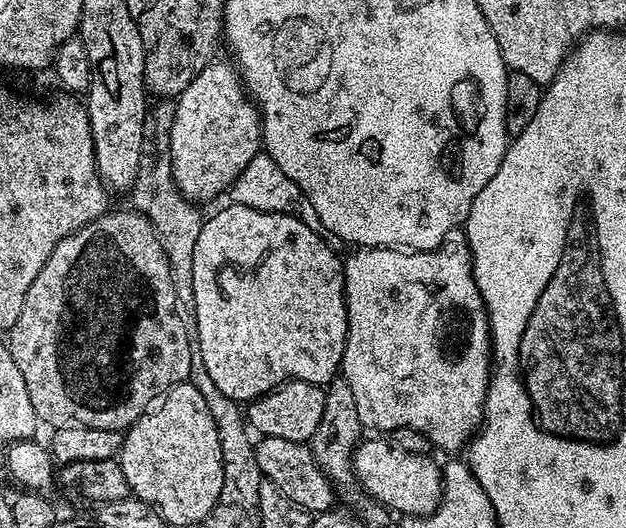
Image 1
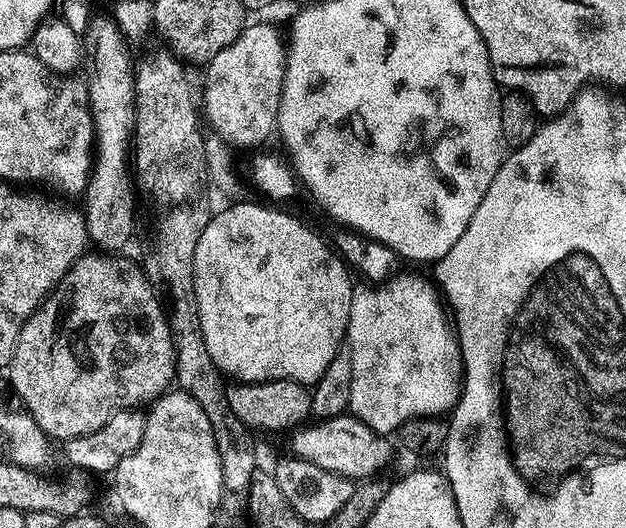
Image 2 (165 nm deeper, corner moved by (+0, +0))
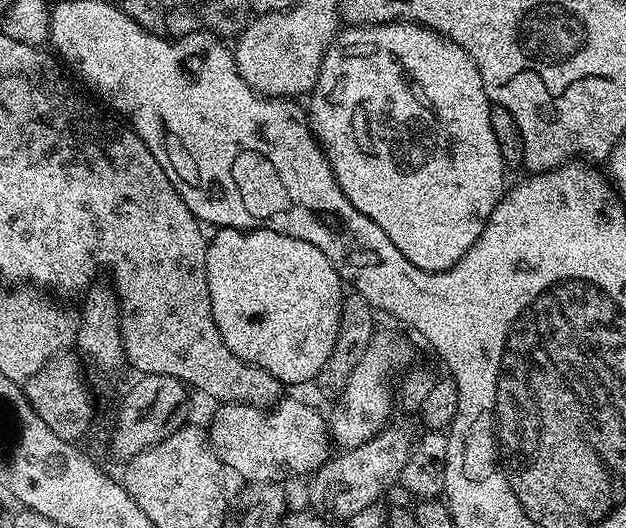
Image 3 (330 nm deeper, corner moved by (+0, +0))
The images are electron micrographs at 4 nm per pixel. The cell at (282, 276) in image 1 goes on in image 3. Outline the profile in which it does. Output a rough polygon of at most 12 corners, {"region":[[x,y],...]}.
{"region":[[265,228],[208,242],[212,321],[281,385],[315,381],[345,285]]}

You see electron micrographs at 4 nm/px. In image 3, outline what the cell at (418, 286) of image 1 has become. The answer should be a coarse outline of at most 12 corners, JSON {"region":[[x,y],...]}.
{"region":[[377,332],[326,423],[337,449],[389,423],[392,372],[413,363],[396,332]]}

